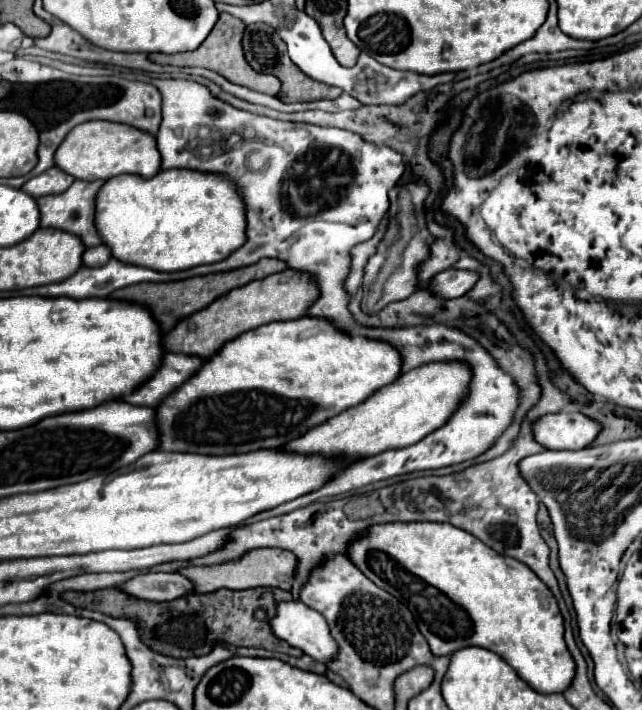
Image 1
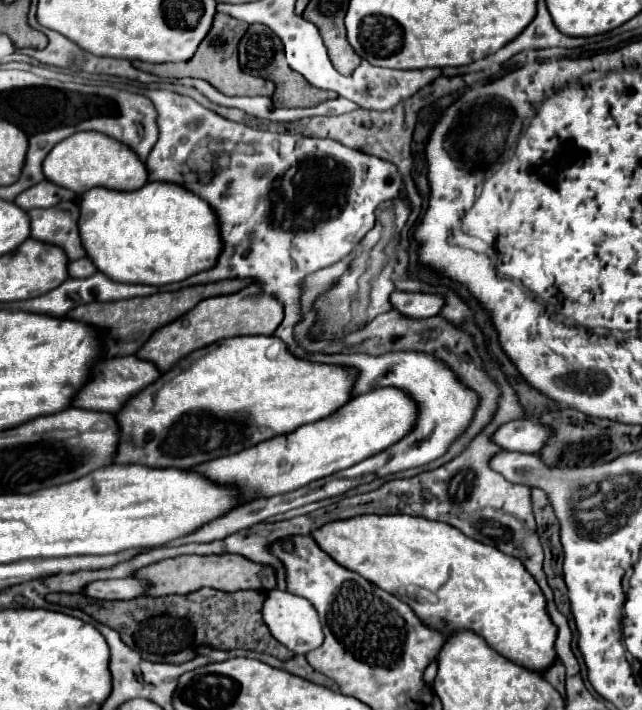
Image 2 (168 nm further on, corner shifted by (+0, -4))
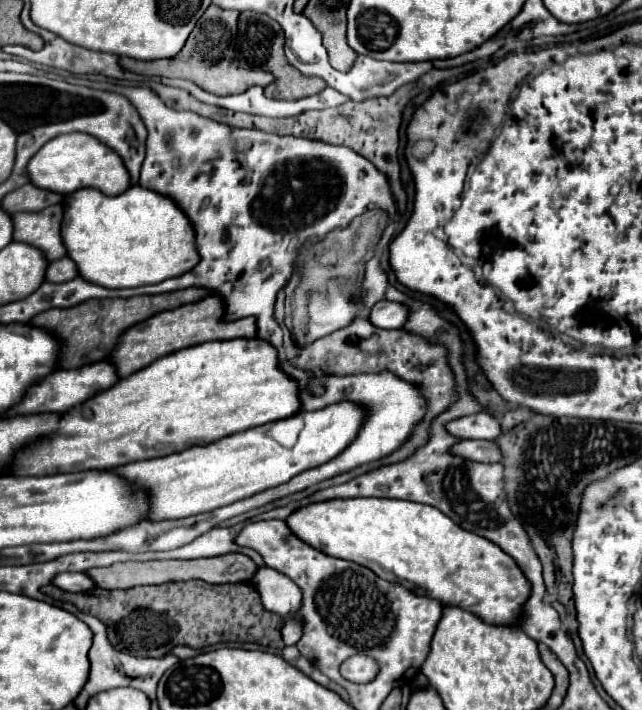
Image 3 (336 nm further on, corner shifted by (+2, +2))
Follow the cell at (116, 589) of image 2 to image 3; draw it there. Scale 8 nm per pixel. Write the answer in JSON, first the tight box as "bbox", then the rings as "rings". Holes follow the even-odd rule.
{"bbox":[54,573,94,593],"rings":[[[60,573],[54,579],[54,585],[64,589],[64,591],[72,591],[72,593],[94,589],[94,581],[88,579],[86,573]]]}

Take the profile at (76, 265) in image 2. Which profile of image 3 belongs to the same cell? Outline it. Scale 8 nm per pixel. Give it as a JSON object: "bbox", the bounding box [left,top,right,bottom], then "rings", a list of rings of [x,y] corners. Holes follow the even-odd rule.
{"bbox":[46,257,78,283],"rings":[[[70,257],[58,259],[56,263],[50,263],[46,269],[46,281],[50,283],[64,283],[68,279],[74,279],[78,275],[78,267]]]}

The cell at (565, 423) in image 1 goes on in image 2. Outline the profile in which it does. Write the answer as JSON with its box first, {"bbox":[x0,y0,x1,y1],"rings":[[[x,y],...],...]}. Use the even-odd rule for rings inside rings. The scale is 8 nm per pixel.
{"bbox":[492,417,550,453],"rings":[[[532,417],[532,419],[516,419],[504,423],[492,435],[492,443],[496,443],[504,451],[538,453],[548,437],[550,437],[550,429],[538,425],[538,421]]]}

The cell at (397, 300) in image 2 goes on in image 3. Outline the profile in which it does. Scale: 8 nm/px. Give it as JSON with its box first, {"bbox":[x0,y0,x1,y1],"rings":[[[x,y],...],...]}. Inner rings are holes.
{"bbox":[368,299,410,329],"rings":[[[382,299],[376,303],[376,307],[372,307],[368,317],[372,325],[392,329],[392,327],[404,327],[408,321],[408,315],[410,315],[410,309],[406,305]]]}

